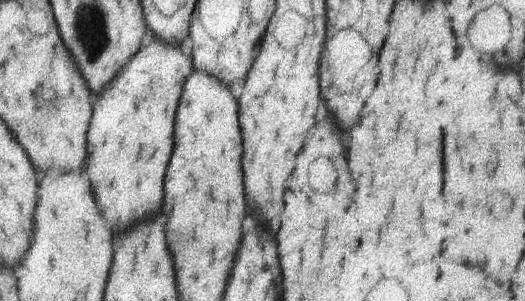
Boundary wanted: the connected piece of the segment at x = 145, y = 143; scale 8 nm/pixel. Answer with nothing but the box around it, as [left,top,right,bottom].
[87,36,195,230]

